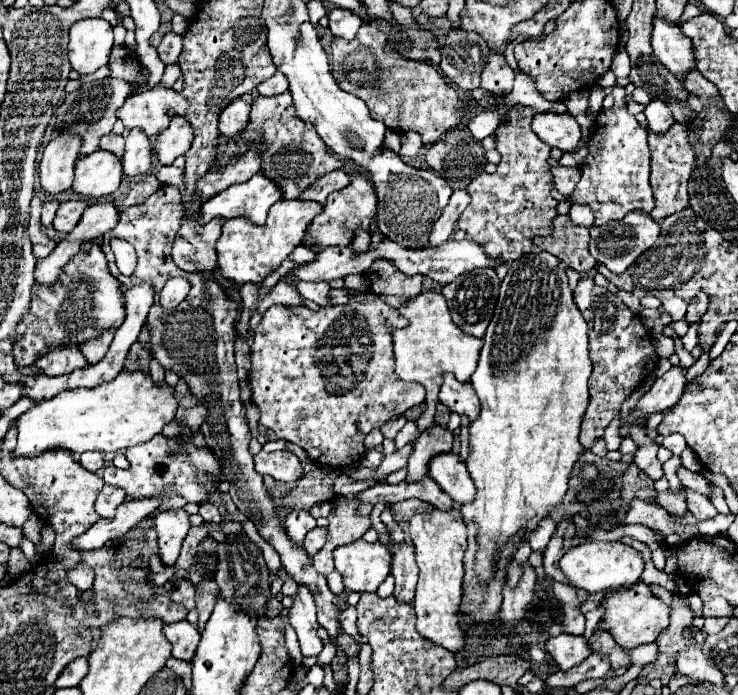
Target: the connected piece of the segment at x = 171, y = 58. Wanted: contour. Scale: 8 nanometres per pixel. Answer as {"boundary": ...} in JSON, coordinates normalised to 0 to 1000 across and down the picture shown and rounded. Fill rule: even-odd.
{"boundary":[[[228,45],[214,68],[214,79],[220,85],[220,91],[230,94],[230,91],[238,91],[241,88],[241,79],[247,73],[247,50],[236,47],[236,45]]]}

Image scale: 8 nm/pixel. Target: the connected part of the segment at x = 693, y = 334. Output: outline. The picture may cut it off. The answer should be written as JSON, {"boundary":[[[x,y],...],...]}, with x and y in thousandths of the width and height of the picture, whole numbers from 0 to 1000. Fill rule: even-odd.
{"boundary":[[[949,462],[938,465],[935,473],[932,473],[932,479],[924,485],[924,494],[927,494],[927,502],[930,502],[930,505],[938,505],[940,496],[946,494],[946,471],[949,471]]]}

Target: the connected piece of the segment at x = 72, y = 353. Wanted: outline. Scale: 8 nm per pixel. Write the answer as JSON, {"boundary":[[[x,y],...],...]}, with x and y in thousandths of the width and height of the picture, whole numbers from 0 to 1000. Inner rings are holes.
{"boundary":[[[103,496],[76,499],[62,511],[57,511],[49,519],[49,528],[62,540],[89,540],[89,537],[98,537],[100,531],[117,528],[117,517]]]}

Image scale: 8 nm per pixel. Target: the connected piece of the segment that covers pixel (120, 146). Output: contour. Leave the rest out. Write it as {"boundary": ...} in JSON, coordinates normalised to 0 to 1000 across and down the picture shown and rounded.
{"boundary":[[[146,191],[136,200],[136,212],[144,214],[144,217],[152,217],[154,223],[165,226],[165,217],[168,217],[168,197],[165,194],[157,194],[157,191]]]}

